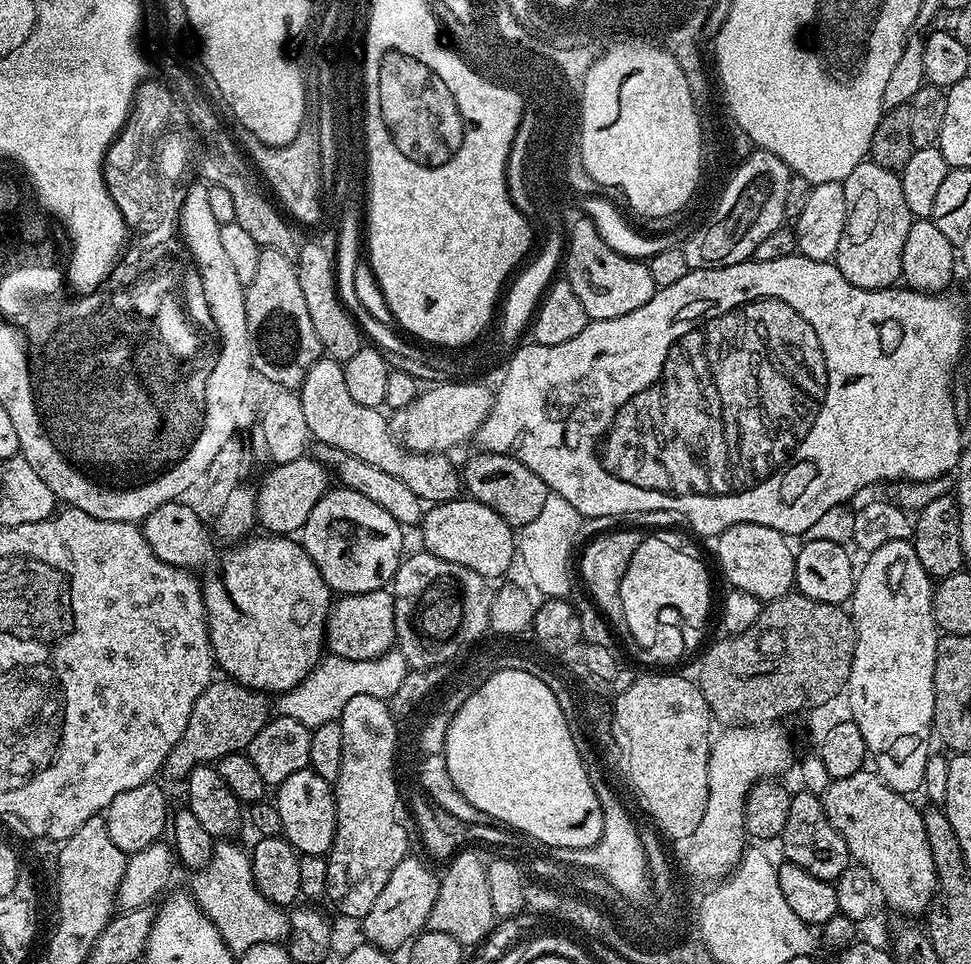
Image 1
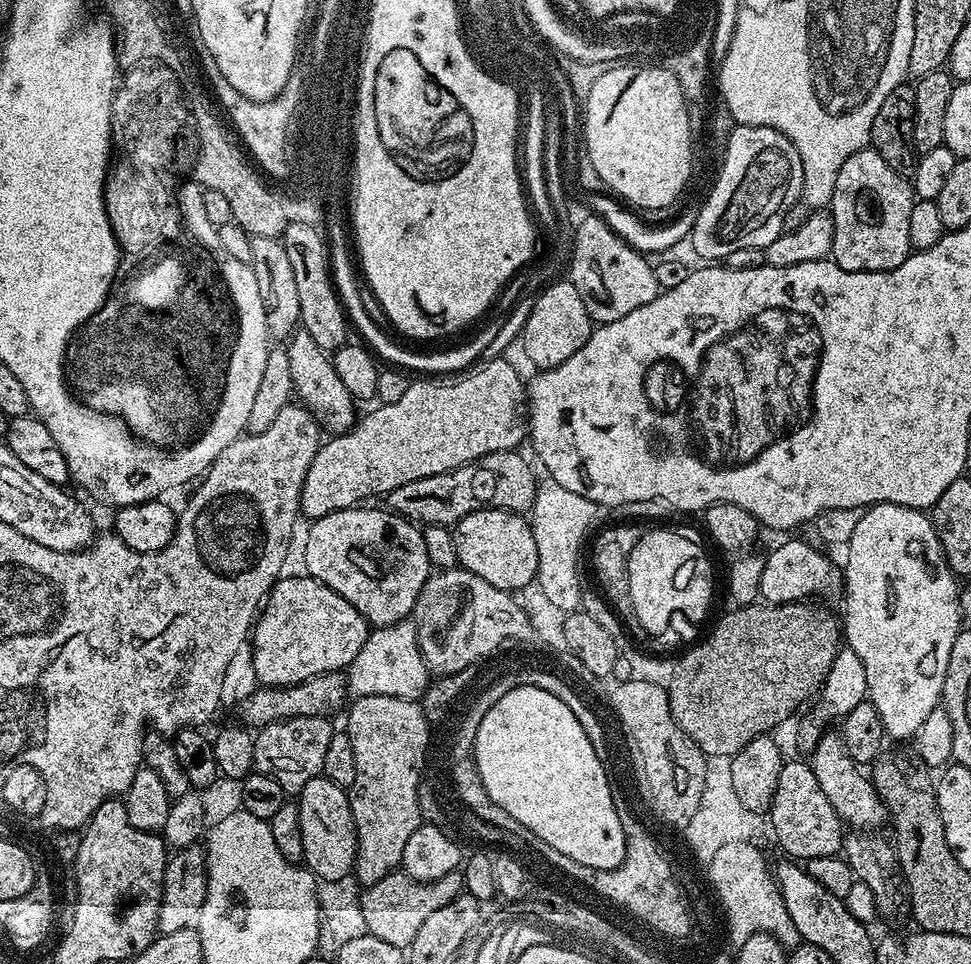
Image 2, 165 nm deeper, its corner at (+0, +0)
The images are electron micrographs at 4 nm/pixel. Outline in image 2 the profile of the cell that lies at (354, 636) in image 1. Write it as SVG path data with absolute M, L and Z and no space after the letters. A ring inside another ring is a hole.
M299 575L277 580L250 633L255 683L265 688L285 688L306 678L347 670L358 658L370 631L368 619L358 614L342 594L334 594L330 586L310 575Z

